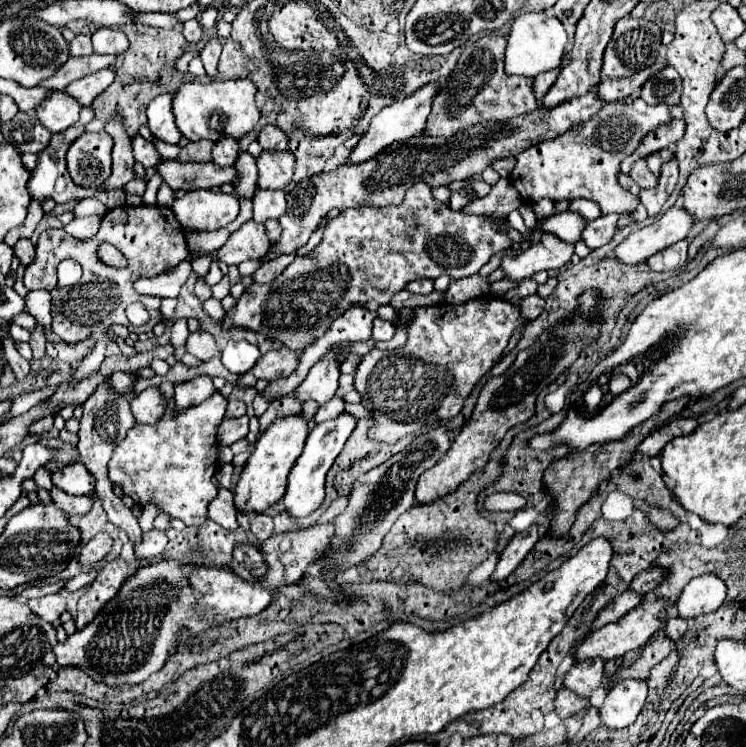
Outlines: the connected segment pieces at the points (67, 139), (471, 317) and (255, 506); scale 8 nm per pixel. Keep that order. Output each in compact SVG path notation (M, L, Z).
M82 109L80 111L80 119L68 127L66 131L62 133L56 133L52 135L50 139L50 145L48 149L44 149L42 153L38 153L38 165L36 169L32 171L32 177L28 181L28 191L30 191L30 197L36 199L36 201L46 201L46 199L54 199L56 203L68 203L68 201L80 201L84 198L96 198L101 201L109 210L114 209L118 206L124 206L126 202L126 194L122 188L108 189L106 190L102 185L96 189L78 187L72 183L70 175L68 175L68 169L66 169L66 149L84 133L84 127L94 119L94 113L92 109Z
M498 297L472 299L462 305L416 307L402 351L372 349L356 369L354 387L362 395L362 405L374 413L370 439L396 443L434 421L458 415L474 383L498 363L512 333L526 323L528 319L520 315L518 307Z
M288 415L280 421L274 421L264 433L260 433L260 439L256 443L254 453L244 465L244 471L240 473L240 479L234 489L234 503L242 511L266 511L276 501L284 497L288 473L292 471L292 465L296 463L296 457L304 449L304 441L310 433L310 419L304 415Z

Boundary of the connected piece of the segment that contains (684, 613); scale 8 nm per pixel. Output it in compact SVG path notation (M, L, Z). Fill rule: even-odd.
M706 573L706 575L692 579L684 587L684 591L676 603L680 617L690 619L690 617L698 617L702 613L716 611L726 601L726 591L728 591L726 583L714 573Z

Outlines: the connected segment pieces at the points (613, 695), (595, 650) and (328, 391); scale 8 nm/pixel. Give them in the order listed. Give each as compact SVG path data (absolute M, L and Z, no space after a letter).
M624 679L616 683L600 709L600 719L610 729L624 729L636 721L648 695L648 685L644 679Z
M644 601L636 605L636 609L626 613L620 621L592 631L590 637L576 649L576 661L586 661L592 657L604 657L608 661L608 659L624 657L628 651L634 651L638 647L644 647L650 641L650 637L662 629L664 623L660 621L660 617L666 615L668 607L670 607L670 601Z
M350 341L340 343L336 349L328 351L316 365L312 365L304 383L296 389L296 397L300 403L314 399L318 405L324 405L334 397L340 377L340 357L348 353L350 345Z

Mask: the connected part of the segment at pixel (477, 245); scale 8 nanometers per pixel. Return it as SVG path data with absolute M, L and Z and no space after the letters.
M416 183L408 189L402 205L396 207L354 207L342 211L338 217L330 219L324 229L322 243L310 255L296 255L294 263L270 285L252 285L242 293L236 307L224 317L224 329L248 327L262 333L268 339L280 341L294 351L304 351L314 339L322 337L332 321L336 321L344 311L360 303L370 311L376 311L380 305L386 305L392 295L404 289L406 283L414 279L436 279L440 275L450 275L452 279L470 277L480 271L482 265L490 261L492 255L508 249L512 245L510 237L496 231L490 221L480 215L462 217L456 211L450 211L448 205L432 199L430 187Z

